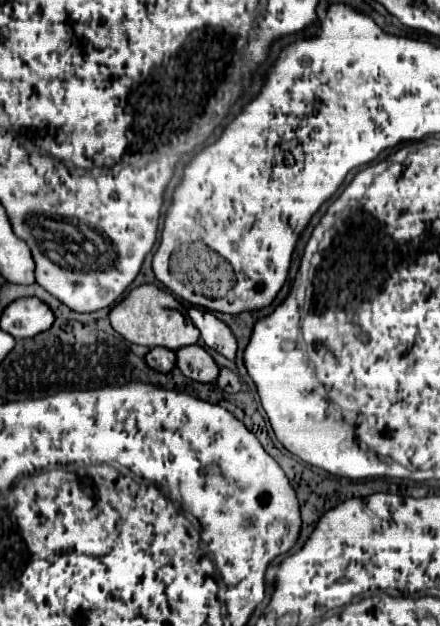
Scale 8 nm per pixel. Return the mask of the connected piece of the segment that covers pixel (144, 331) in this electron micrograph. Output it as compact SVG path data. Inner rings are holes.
M143 284L133 288L123 300L119 300L109 310L109 322L115 332L119 332L123 338L127 338L133 344L141 344L147 348L163 346L169 350L177 350L181 346L197 344L199 332L193 326L193 322L187 316L187 308L179 304L173 294L157 288L155 284ZM181 306L181 310L179 310Z

